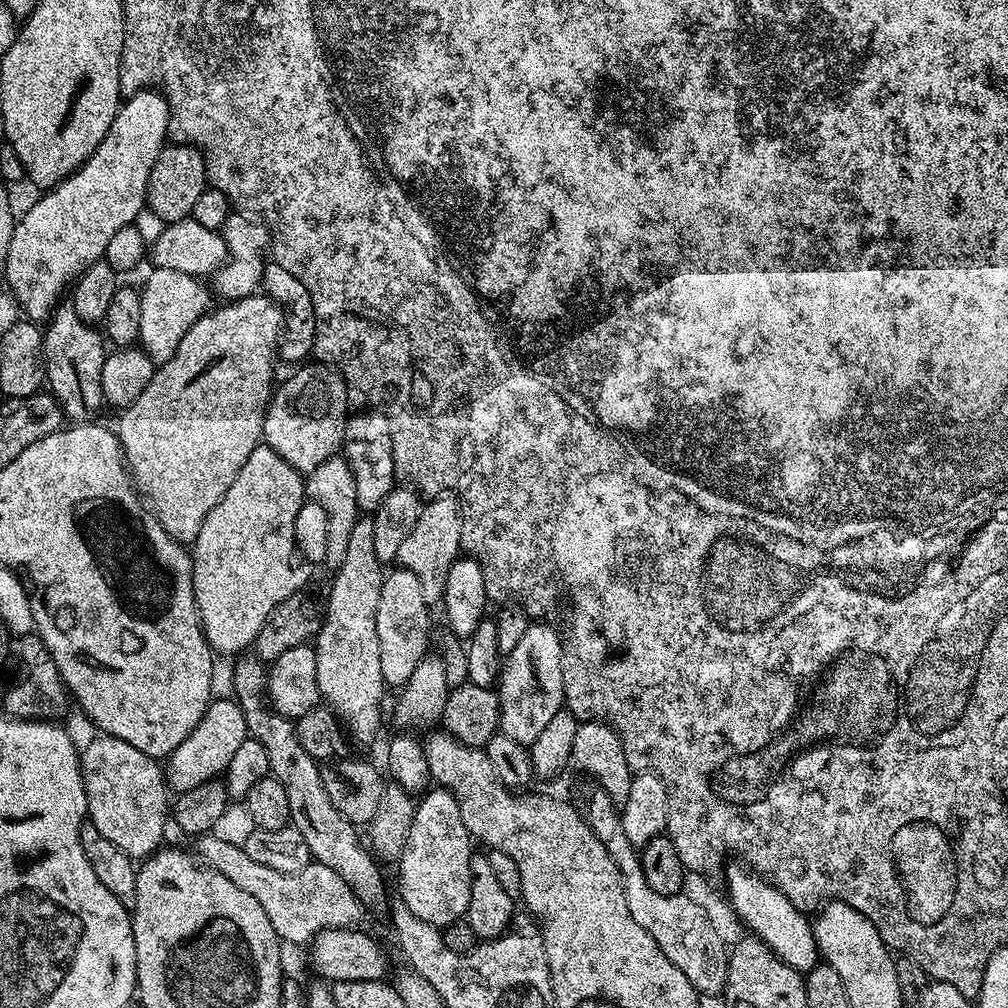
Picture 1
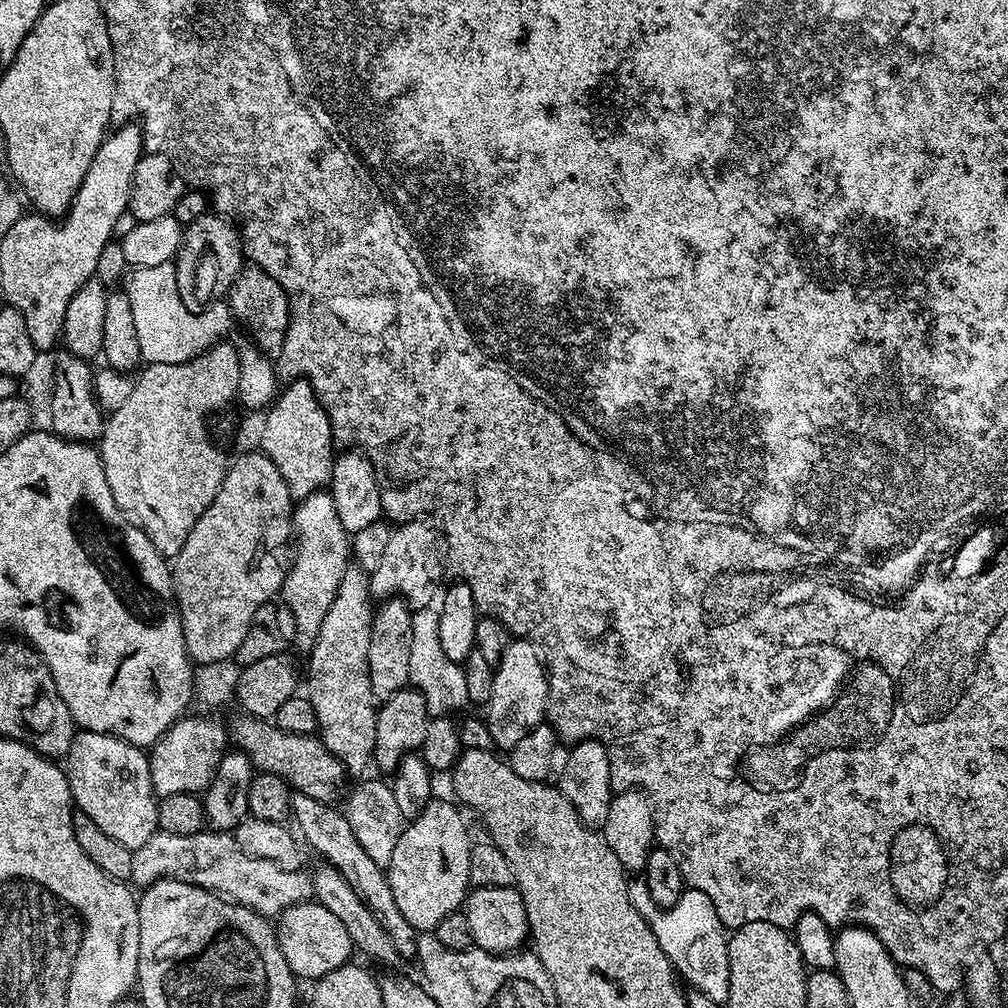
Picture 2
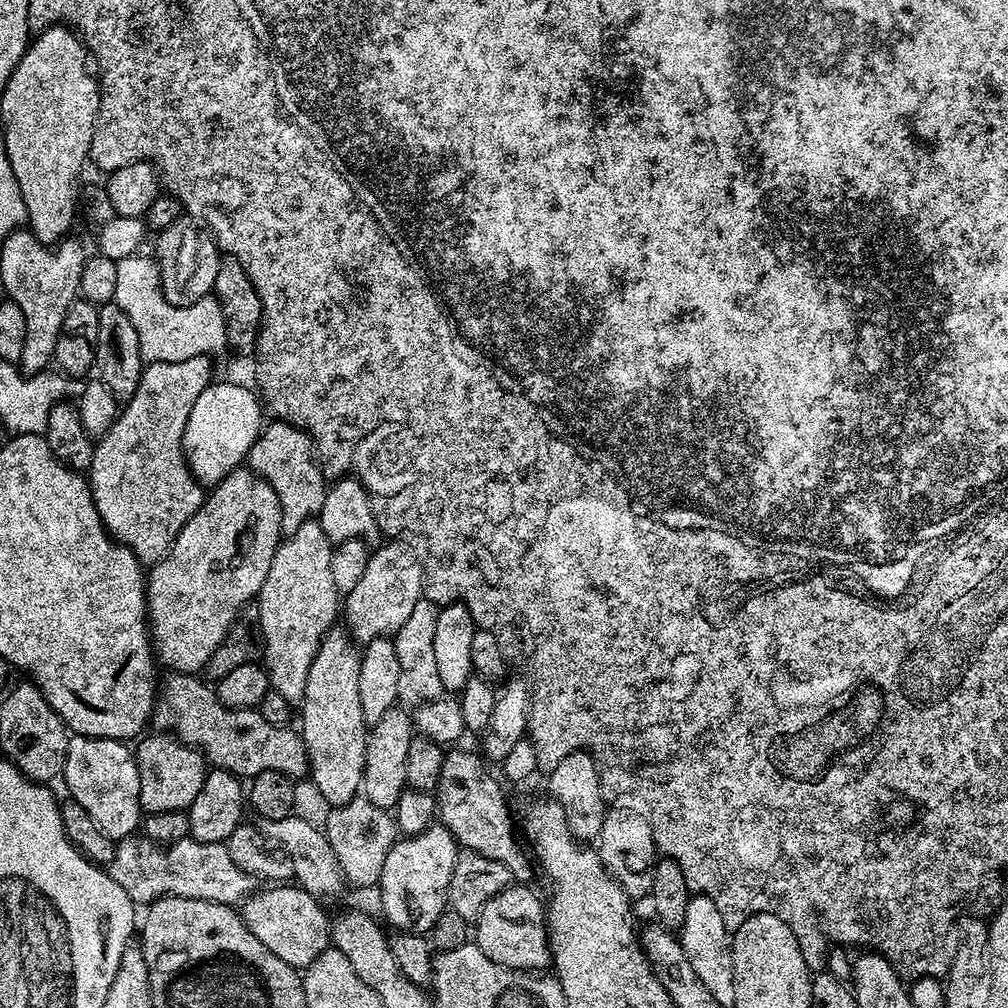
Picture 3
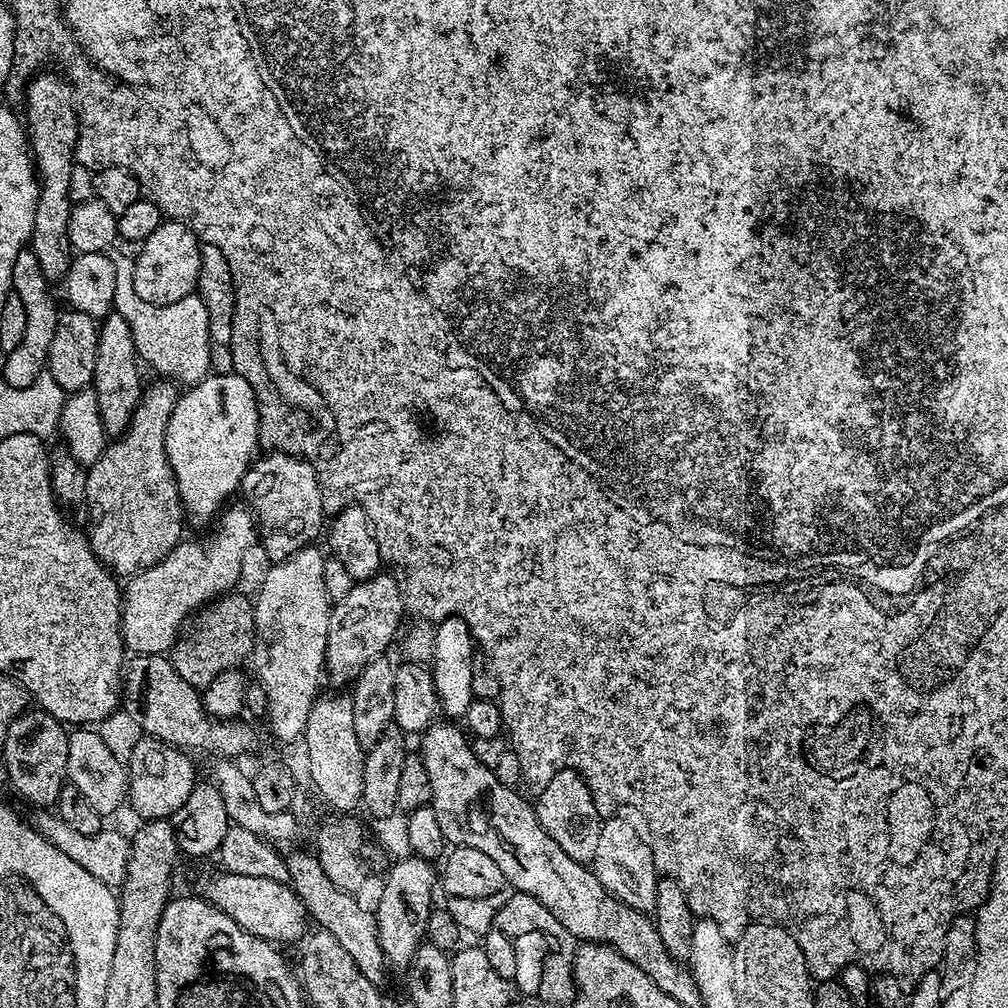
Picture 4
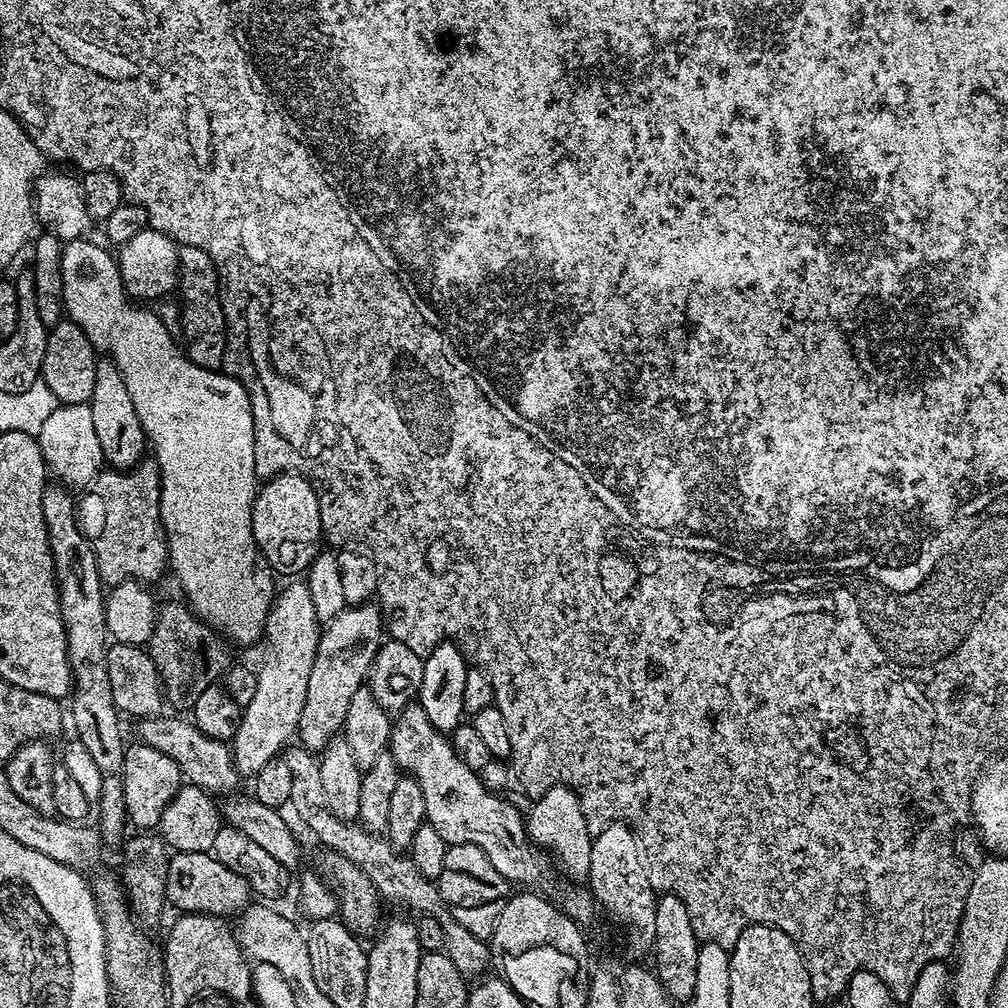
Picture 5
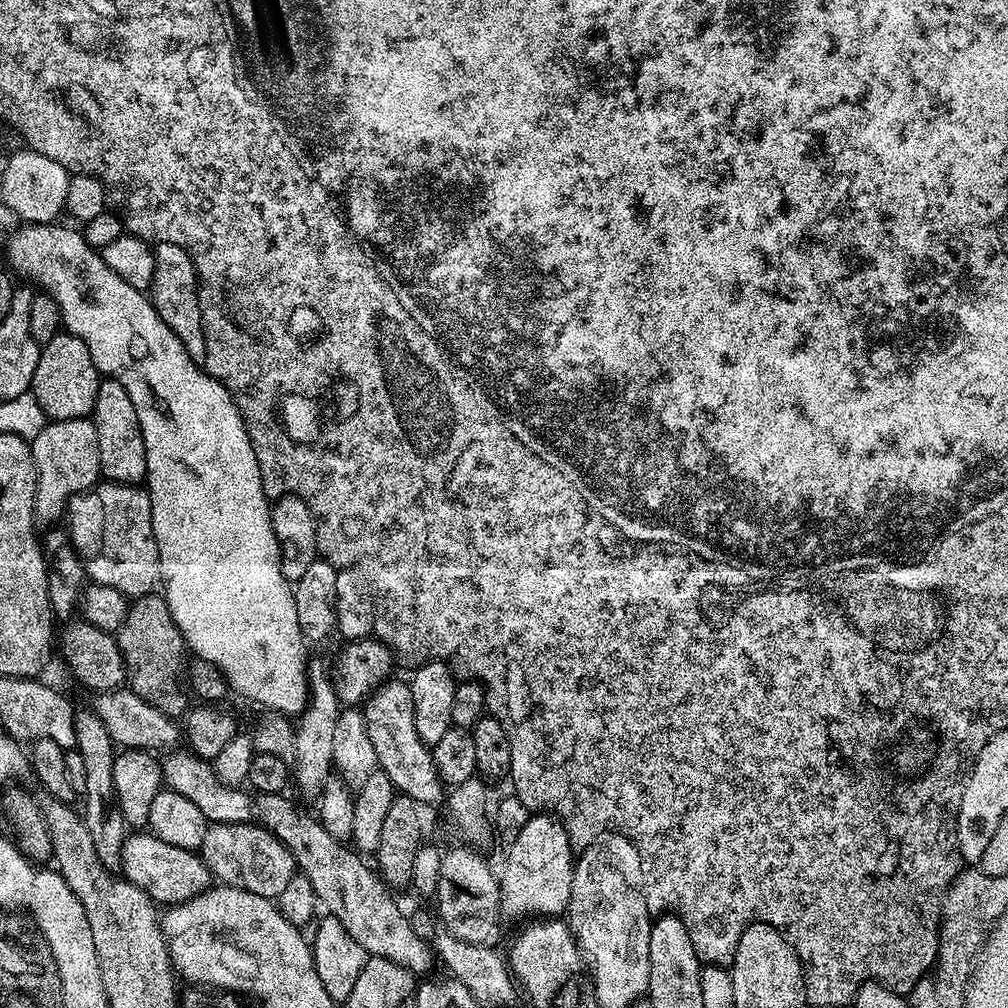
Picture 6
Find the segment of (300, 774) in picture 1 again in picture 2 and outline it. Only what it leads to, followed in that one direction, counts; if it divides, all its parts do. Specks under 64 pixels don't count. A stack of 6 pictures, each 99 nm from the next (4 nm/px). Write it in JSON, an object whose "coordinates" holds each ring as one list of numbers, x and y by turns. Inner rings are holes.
{"coordinates":[[296,794,292,798,290,816,293,821,296,819,295,827,303,843,307,847,309,844,321,856,319,859,323,863,331,864,338,870,338,874,342,874,342,878,346,878,346,882,350,882,354,894,358,894,366,910,370,910,374,918,378,918,382,930,386,930,390,942,394,944,394,950,398,950,400,957,415,957,417,930,410,926,410,922,406,922,402,910,398,910,398,902,394,902,394,890,390,890,387,871,380,868,378,862,374,862,374,858,370,858,366,850,362,850,362,846,358,846,358,840,354,838,354,832,350,830,350,824,343,811,332,804,323,804,309,796]]}

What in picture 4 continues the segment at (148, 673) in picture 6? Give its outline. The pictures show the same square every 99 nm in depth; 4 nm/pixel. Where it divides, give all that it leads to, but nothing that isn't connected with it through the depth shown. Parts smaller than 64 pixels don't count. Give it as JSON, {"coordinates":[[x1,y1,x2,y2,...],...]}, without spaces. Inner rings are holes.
{"coordinates":[[225,594,200,609,196,625,177,640,170,653,174,670,197,690,203,690,222,674,222,670,240,668,251,657,256,641,256,610,251,599,237,594]]}

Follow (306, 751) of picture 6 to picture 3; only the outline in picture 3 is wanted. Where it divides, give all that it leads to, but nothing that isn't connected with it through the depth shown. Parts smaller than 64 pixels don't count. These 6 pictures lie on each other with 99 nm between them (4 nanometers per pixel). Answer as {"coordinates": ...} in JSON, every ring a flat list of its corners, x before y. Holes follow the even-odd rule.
{"coordinates":[[403,541,384,542,380,549,373,551,366,562,366,574,354,590,350,590,342,600,342,620,357,645,369,644,374,638,392,638,413,613,414,606,424,596,426,568,416,557,416,552]]}

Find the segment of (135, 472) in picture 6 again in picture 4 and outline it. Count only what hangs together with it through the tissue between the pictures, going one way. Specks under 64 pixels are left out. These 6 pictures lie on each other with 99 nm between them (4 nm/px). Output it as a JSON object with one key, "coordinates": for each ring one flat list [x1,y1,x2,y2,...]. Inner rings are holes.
{"coordinates":[[115,310,103,317,98,324,98,358,94,362,92,384,98,398,98,410,102,414,102,426,109,437,115,438,130,426,134,410,142,395,140,368,131,328]]}

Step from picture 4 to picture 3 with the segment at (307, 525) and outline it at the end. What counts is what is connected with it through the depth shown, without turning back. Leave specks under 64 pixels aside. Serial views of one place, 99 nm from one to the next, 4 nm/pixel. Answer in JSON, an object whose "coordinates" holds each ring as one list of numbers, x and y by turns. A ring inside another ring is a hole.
{"coordinates":[[268,423,263,425,260,437,248,451,246,464,257,476,270,482,270,486,274,486,274,494,278,494,282,514,280,531,291,534,303,523,319,517,326,491,326,477,320,468,312,437,308,433,296,428,293,424]]}

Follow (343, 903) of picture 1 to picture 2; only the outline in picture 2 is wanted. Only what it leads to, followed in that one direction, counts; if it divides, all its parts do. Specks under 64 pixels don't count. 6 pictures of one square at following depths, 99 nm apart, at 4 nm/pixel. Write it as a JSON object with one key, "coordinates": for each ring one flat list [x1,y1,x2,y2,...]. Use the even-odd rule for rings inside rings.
{"coordinates":[[205,830,198,834,170,834,157,831,146,841,146,846,138,846,132,853,130,862,131,883,137,889,149,888,159,880,181,880,187,884,193,884,204,888,207,892,217,893,235,904,246,906,265,918,279,917,290,906,302,904,313,899,312,877,307,871,291,872,282,870,274,862,266,862,266,858,254,858,238,846,235,835,215,830]]}

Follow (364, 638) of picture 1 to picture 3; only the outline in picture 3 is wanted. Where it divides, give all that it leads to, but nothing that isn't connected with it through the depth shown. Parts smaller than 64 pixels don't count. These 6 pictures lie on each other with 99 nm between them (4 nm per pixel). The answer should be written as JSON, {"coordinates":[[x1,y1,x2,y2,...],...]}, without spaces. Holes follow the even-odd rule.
{"coordinates":[[333,626,320,644,318,654,314,654,314,662,310,662,310,678,306,678,306,694,299,701,299,731,304,737,304,745,308,751,308,767,310,781,316,792,325,800,325,805,337,808,361,795,364,782,364,763,366,762,366,742,370,725,362,718,361,695,358,694,358,670,360,669,360,653,352,633,344,626]]}

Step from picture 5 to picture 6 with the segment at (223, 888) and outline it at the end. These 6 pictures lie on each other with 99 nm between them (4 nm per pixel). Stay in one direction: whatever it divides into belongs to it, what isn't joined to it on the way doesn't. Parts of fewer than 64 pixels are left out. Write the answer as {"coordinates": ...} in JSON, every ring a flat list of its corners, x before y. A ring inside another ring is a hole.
{"coordinates":[[148,830,133,831,125,840,122,875,160,906,185,904,187,900,207,892,214,880,203,855,182,846,170,846,170,842,162,842,162,838,153,836]]}

